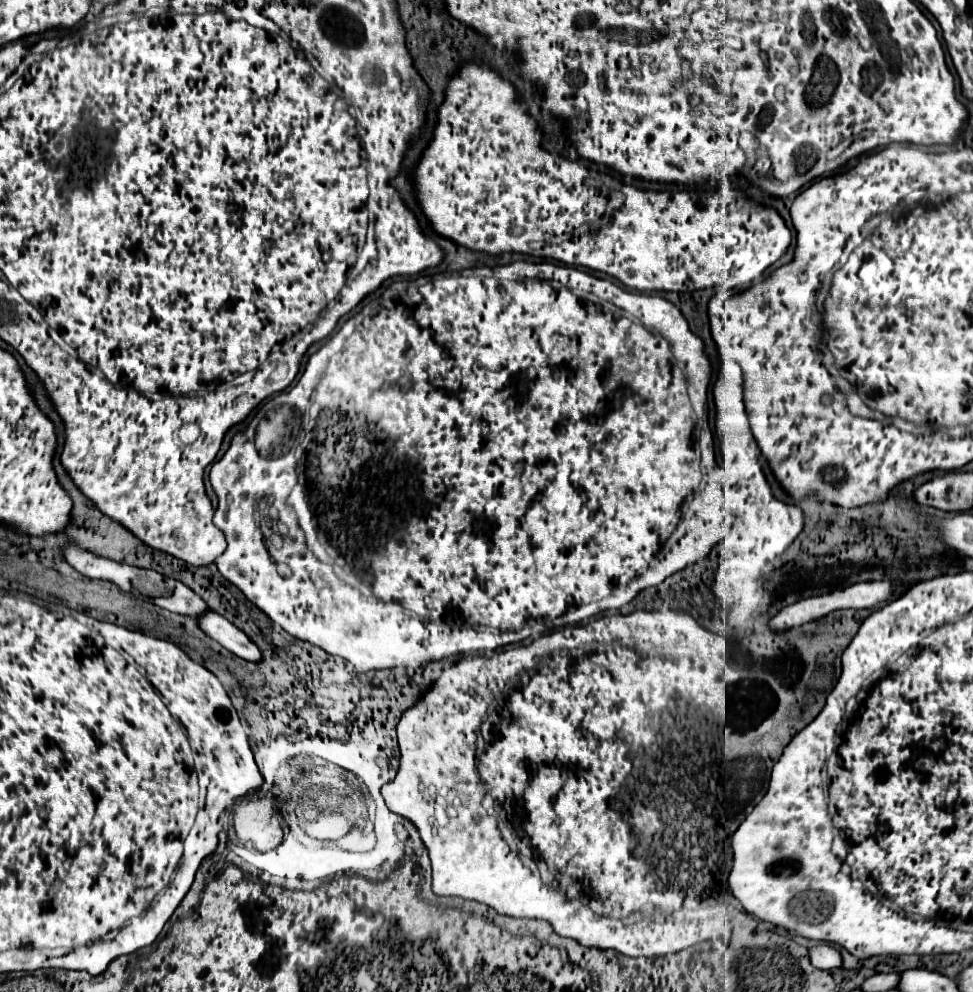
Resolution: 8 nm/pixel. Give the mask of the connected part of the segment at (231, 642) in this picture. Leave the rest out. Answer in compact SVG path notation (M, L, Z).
M208 611L208 615L204 615L204 619L198 619L198 623L206 635L210 635L214 641L224 645L236 657L242 657L252 663L262 661L262 651L258 649L258 645L254 641L250 641L242 629L238 629L234 623L230 623L222 615Z

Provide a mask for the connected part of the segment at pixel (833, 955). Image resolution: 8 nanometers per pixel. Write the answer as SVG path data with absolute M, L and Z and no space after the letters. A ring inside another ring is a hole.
M816 945L810 949L812 965L818 969L834 969L842 967L842 955L832 945Z

